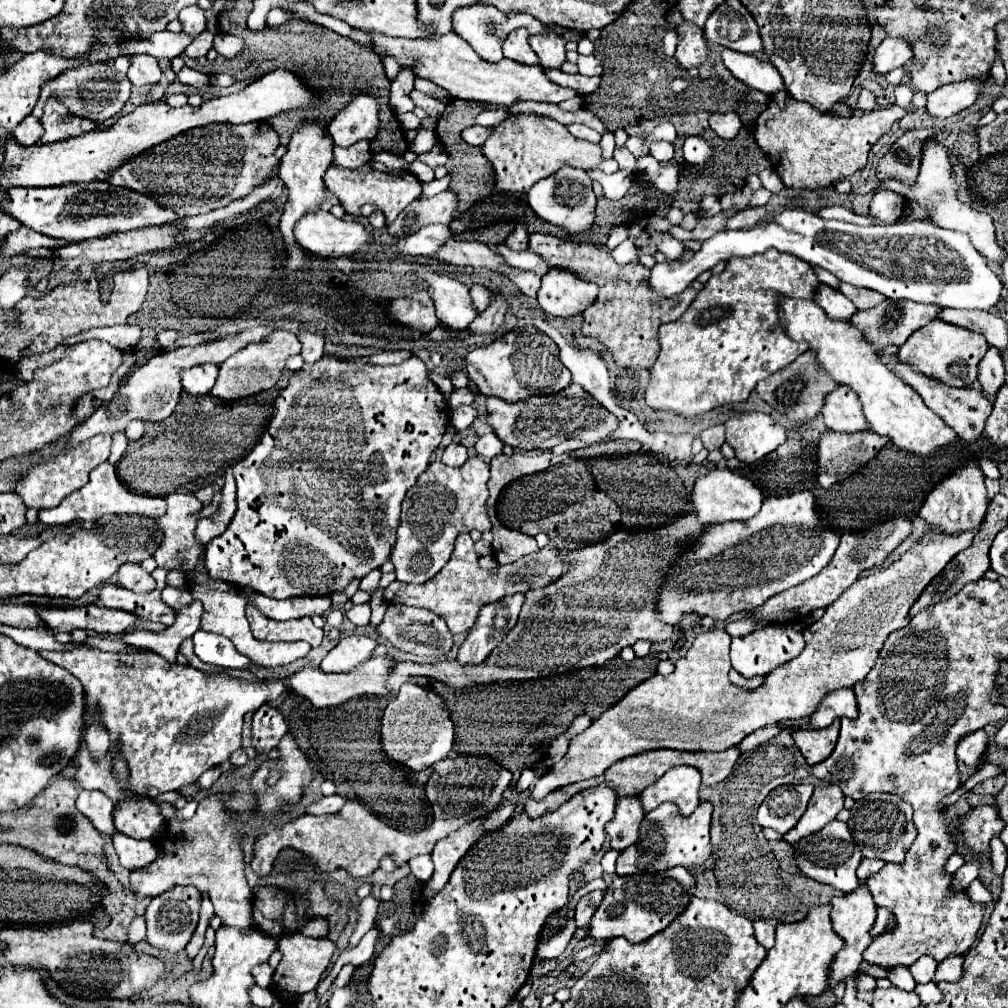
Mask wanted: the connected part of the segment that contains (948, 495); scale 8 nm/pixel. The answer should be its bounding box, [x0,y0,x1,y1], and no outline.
[920,462,988,536]

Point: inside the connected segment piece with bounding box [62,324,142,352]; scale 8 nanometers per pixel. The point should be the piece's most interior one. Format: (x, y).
(125, 337)

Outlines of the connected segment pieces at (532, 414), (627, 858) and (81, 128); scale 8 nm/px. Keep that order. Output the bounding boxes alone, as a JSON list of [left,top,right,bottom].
[[486,386,618,450],[616,802,712,876],[40,98,100,144]]

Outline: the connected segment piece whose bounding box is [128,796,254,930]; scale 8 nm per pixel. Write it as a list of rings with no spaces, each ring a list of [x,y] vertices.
[[[208,796],[208,798],[200,800],[196,814],[190,820],[186,820],[184,824],[178,824],[178,822],[172,820],[174,808],[170,804],[160,804],[160,808],[162,808],[162,814],[168,820],[166,838],[158,842],[160,858],[154,860],[148,868],[130,874],[130,884],[128,884],[130,892],[136,898],[154,898],[154,896],[160,896],[162,892],[166,892],[168,888],[172,888],[174,884],[194,886],[194,888],[198,888],[198,892],[202,896],[208,896],[212,900],[214,912],[222,918],[224,926],[234,926],[234,928],[242,928],[242,930],[254,928],[254,920],[252,920],[252,890],[248,888],[248,882],[246,882],[246,876],[244,876],[244,870],[242,870],[244,854],[242,854],[242,850],[238,846],[238,840],[236,840],[238,838],[238,832],[236,832],[238,826],[250,826],[252,820],[244,820],[244,818],[230,820],[228,814],[222,808],[220,796]]]

